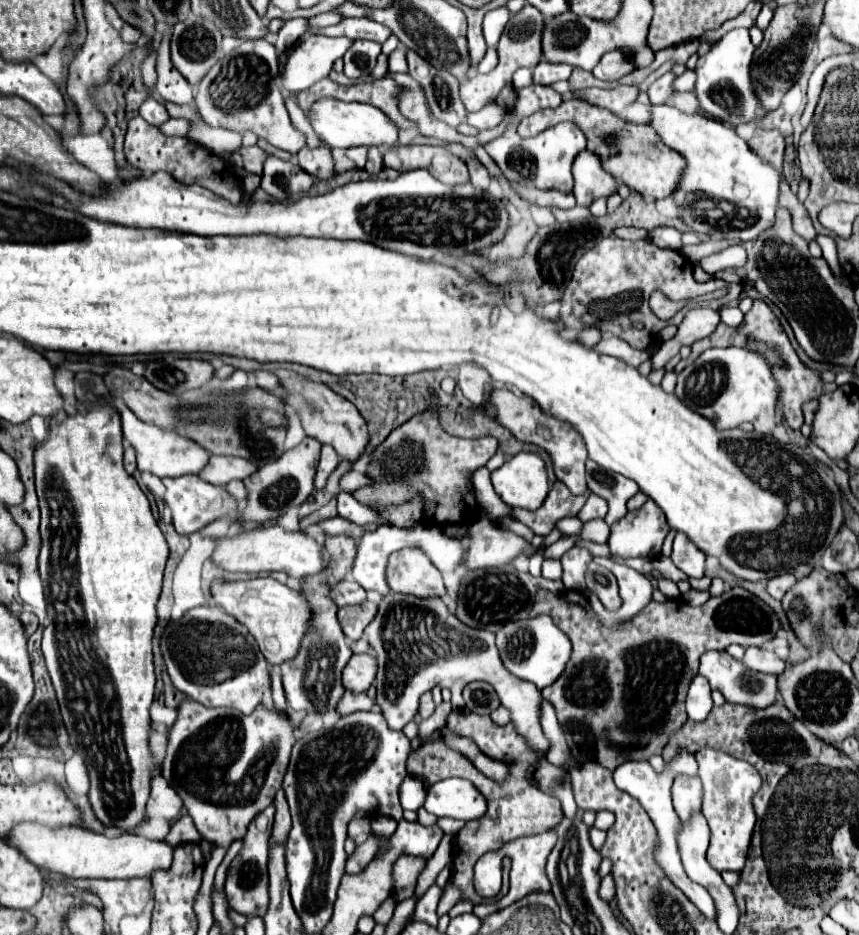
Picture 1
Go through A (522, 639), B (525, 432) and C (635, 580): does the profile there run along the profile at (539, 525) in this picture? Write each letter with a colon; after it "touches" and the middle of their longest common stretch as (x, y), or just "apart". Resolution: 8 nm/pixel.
A: apart
B: touches (569, 489)
C: apart

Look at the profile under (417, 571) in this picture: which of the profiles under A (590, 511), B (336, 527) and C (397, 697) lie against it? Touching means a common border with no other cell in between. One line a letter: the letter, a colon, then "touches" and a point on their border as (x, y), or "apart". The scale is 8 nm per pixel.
A: apart
B: apart
C: touches (415, 595)

